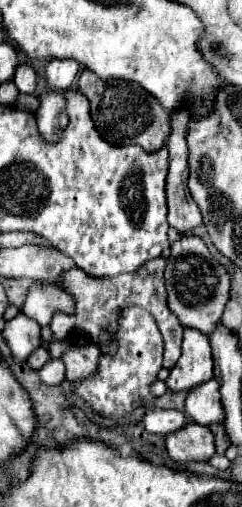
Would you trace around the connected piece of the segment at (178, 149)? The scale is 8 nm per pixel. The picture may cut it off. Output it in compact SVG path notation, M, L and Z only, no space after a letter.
M180 107L172 113L170 119L170 137L164 141L164 147L170 153L170 169L166 175L166 201L168 201L168 225L174 227L180 235L188 233L190 229L198 227L202 223L202 215L198 213L198 205L194 203L194 199L188 193L186 187L186 179L188 179L188 163L186 163L186 131L188 131L188 113L184 113Z

